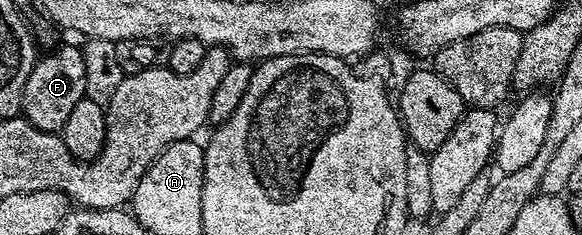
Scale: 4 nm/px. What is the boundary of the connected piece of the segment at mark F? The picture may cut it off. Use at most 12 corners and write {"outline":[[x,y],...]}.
{"outline":[[82,47],[40,55],[21,115],[62,133],[86,97]]}

